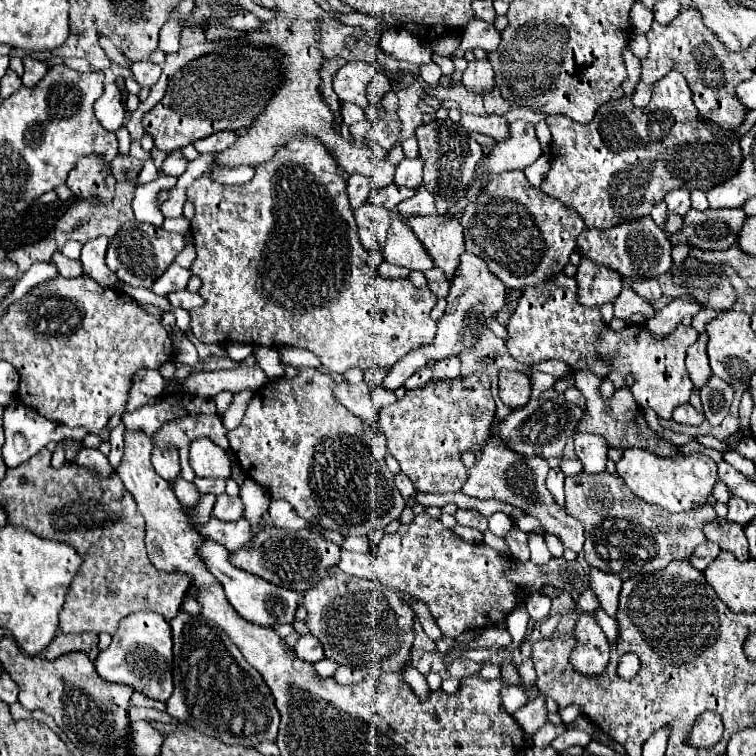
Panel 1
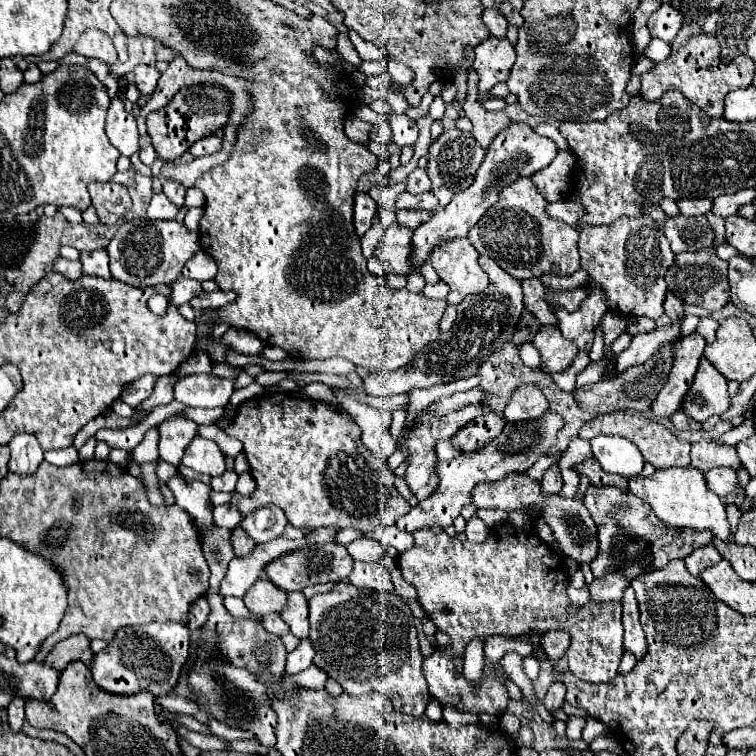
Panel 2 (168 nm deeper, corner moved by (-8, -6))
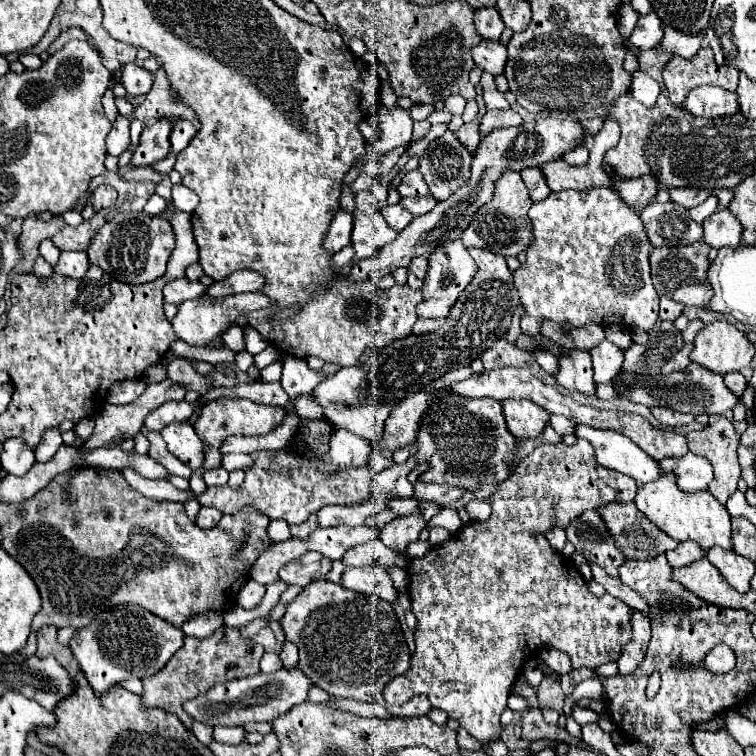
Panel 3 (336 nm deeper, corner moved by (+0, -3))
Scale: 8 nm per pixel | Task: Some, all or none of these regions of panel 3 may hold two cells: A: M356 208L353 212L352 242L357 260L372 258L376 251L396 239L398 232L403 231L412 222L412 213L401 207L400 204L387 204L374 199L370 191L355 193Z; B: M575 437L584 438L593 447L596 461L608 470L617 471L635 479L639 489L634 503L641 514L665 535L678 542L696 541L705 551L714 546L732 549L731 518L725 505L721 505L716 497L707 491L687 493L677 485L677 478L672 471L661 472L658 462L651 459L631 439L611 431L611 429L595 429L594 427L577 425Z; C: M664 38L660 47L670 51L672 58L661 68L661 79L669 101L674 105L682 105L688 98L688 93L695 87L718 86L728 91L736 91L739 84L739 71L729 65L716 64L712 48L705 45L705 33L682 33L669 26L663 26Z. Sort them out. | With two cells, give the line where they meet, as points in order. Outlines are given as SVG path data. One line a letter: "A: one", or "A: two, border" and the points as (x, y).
A: two, border (384, 203), (381, 213), (397, 232)
B: two, border (661, 472), (655, 479), (639, 486)
C: two, border (704, 45), (691, 57), (684, 57), (677, 53), (673, 54)

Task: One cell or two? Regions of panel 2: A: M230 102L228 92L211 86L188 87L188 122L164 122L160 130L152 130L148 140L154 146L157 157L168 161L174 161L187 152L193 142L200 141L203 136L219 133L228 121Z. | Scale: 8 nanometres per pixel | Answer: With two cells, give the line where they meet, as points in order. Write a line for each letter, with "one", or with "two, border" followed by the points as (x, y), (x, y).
A: one

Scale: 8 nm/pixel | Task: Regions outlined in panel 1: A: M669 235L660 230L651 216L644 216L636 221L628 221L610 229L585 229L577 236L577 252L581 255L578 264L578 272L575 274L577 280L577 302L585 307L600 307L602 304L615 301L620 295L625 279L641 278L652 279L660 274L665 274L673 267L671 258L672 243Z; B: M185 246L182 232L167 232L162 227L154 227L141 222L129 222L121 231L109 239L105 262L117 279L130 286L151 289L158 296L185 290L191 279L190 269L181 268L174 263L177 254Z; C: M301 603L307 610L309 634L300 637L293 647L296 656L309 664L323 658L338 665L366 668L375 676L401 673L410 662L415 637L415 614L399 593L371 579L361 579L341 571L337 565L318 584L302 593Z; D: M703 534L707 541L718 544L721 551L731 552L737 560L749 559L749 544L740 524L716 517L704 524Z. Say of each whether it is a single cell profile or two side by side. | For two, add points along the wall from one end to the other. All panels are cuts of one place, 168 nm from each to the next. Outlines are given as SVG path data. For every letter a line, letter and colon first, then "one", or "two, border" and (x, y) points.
A: two, border (581, 255), (583, 254), (594, 262), (603, 263), (611, 267), (624, 279)
B: two, border (173, 263), (151, 285), (151, 289)
C: two, border (309, 633), (321, 644), (325, 657)
D: one

